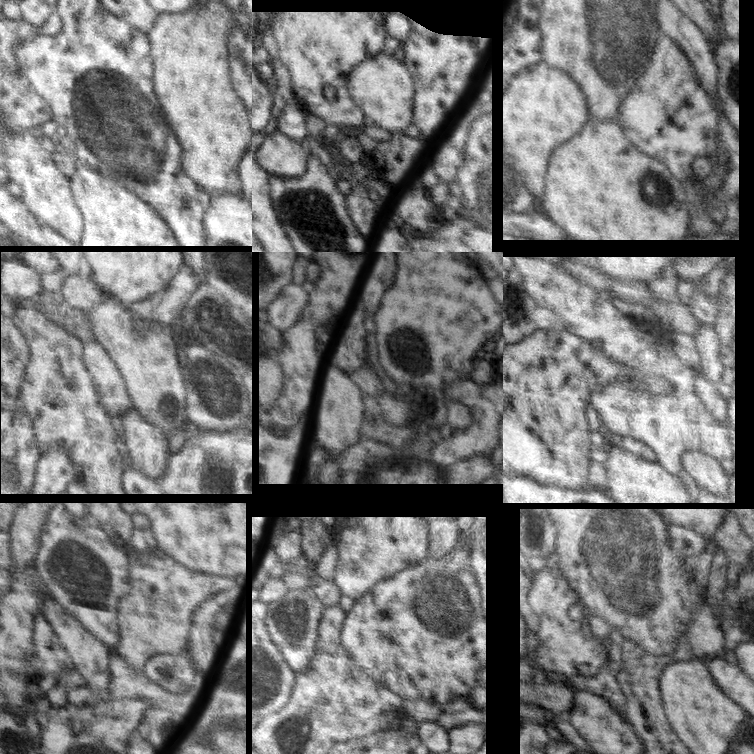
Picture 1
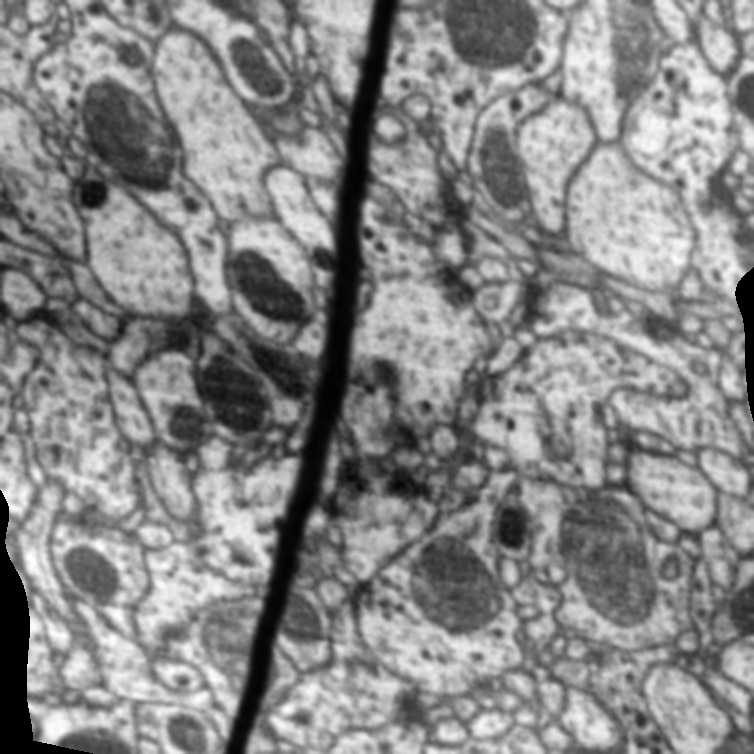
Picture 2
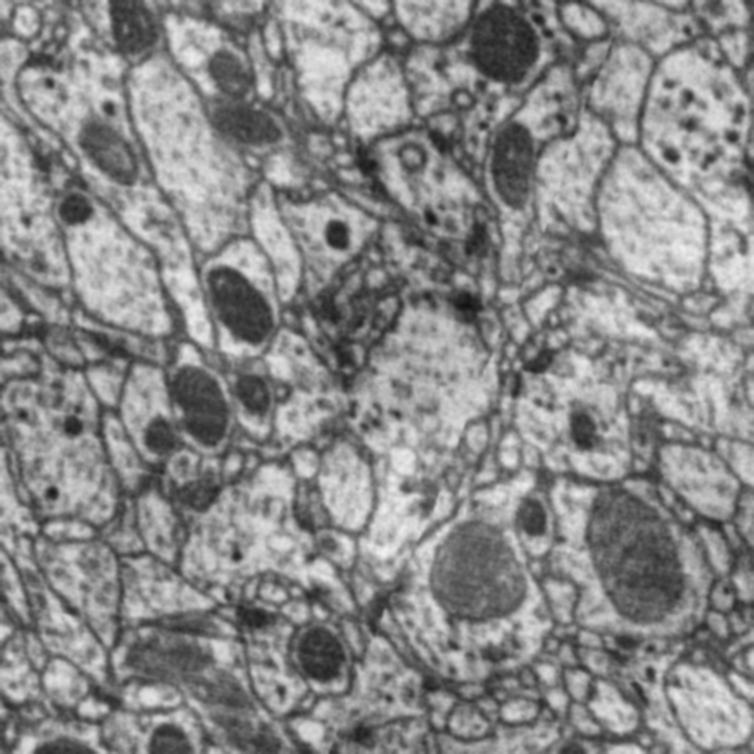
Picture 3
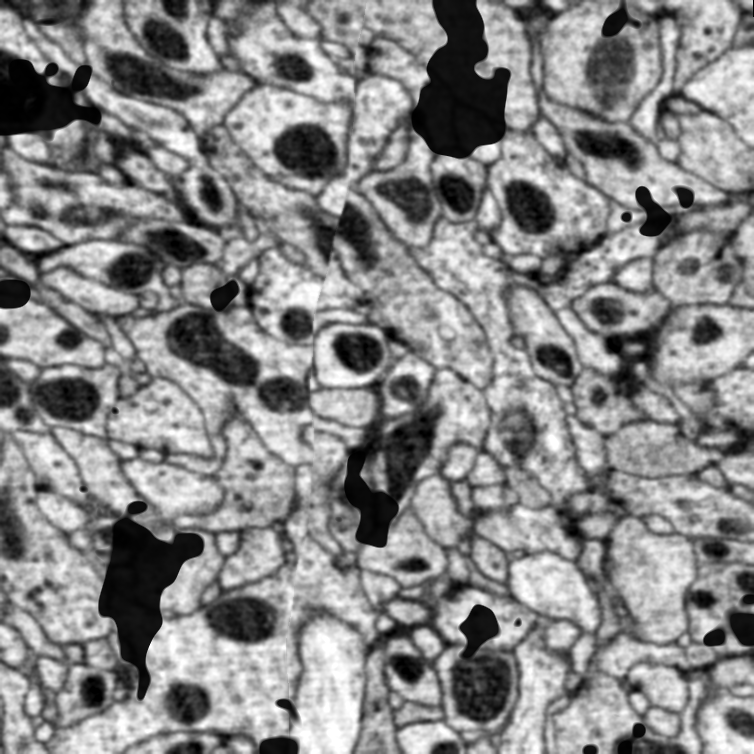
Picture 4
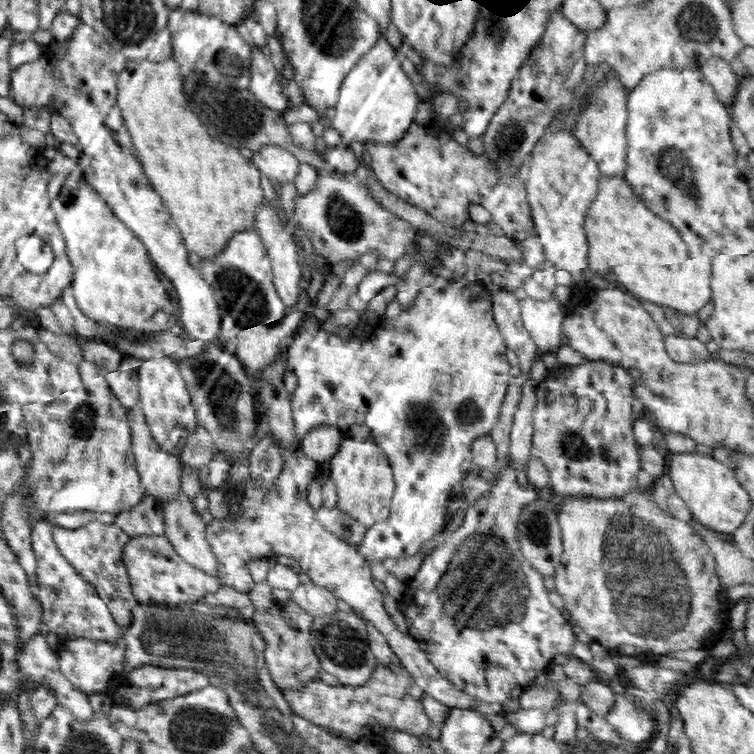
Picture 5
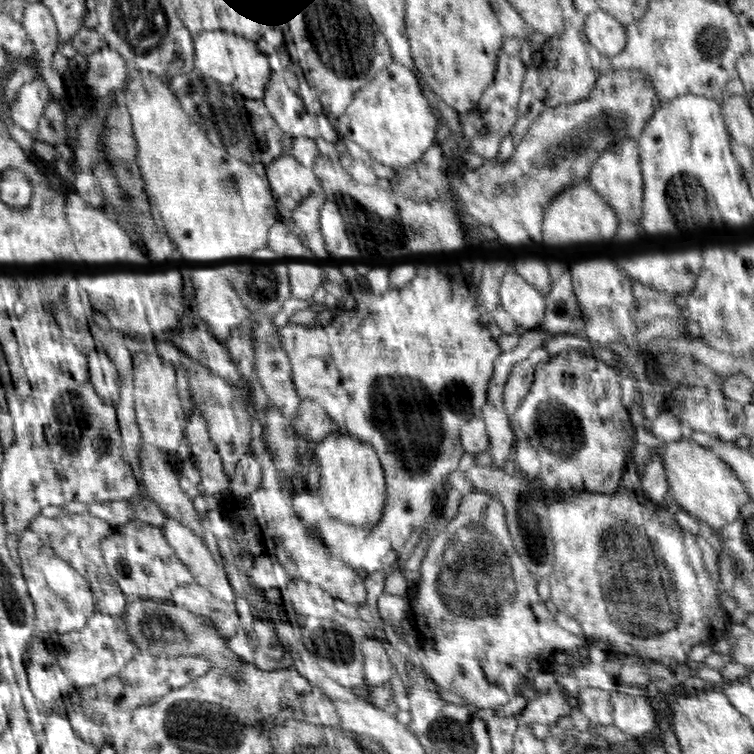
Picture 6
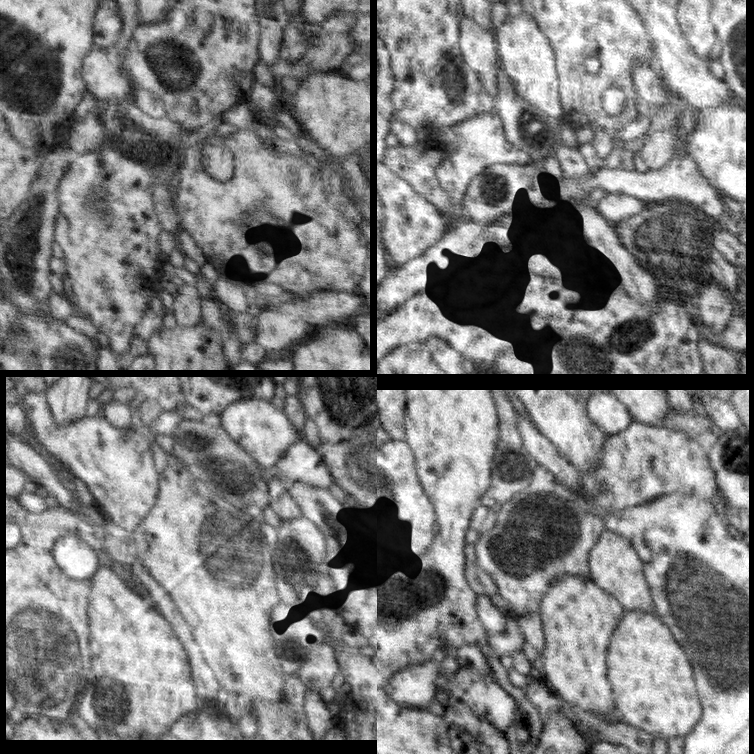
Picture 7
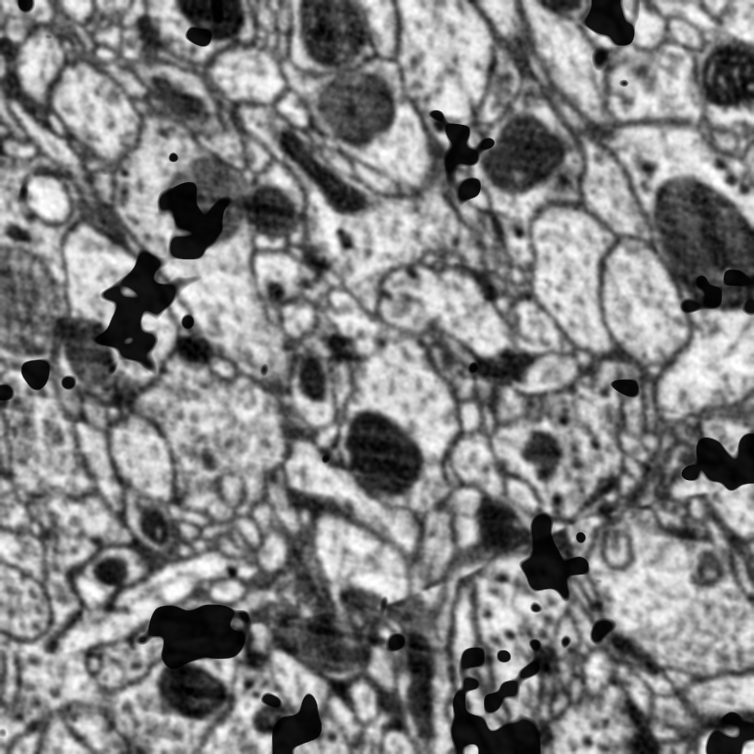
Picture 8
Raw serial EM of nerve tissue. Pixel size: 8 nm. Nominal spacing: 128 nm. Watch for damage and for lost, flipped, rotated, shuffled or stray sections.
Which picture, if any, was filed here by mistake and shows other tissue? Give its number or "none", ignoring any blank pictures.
4

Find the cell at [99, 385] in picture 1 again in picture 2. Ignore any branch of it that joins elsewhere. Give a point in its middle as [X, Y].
[134, 421]

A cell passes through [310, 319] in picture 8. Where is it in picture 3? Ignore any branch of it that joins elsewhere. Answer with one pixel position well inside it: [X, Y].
[267, 228]

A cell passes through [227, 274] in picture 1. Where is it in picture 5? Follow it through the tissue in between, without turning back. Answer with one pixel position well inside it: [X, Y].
[241, 277]

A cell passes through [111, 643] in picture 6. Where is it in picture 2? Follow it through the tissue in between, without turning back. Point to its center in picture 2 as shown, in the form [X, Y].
[81, 671]

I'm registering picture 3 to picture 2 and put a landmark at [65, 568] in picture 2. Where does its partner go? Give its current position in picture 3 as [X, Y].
[43, 578]

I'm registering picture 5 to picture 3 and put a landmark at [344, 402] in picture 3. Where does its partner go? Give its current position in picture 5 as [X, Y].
[361, 386]

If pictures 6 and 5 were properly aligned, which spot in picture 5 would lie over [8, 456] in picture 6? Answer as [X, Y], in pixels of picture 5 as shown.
[20, 468]

